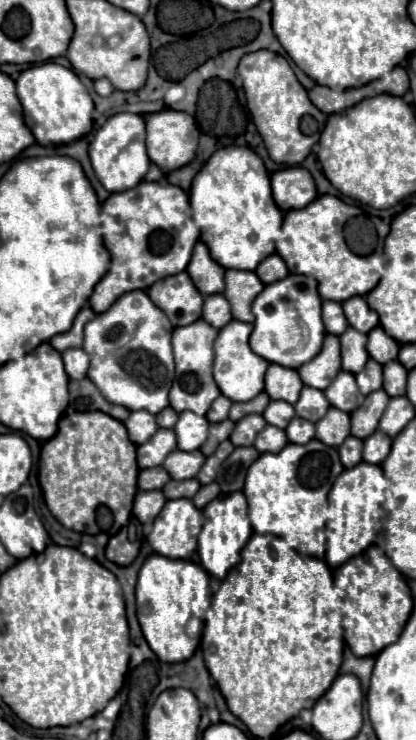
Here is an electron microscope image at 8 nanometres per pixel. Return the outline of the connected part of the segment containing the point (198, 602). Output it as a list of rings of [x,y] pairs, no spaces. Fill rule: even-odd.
[[[152,553],[140,573],[136,585],[136,609],[142,633],[150,649],[164,663],[178,663],[192,657],[198,647],[198,639],[186,633],[186,623],[192,617],[202,619],[204,611],[210,607],[210,577],[208,573],[186,559],[170,559],[158,553]]]

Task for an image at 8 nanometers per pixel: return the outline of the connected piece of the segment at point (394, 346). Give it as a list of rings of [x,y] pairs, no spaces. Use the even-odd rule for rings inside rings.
[[[380,325],[374,327],[368,333],[368,353],[372,359],[376,359],[378,363],[388,363],[392,359],[396,359],[400,351],[400,345],[396,343],[396,339],[392,339]]]

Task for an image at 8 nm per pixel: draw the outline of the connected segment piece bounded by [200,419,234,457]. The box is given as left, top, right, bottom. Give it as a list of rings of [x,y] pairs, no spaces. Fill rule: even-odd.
[[[224,419],[224,421],[220,421],[220,423],[212,423],[212,425],[210,425],[208,441],[204,443],[204,447],[200,447],[200,451],[204,451],[206,457],[212,455],[212,453],[216,451],[216,447],[218,447],[224,439],[230,437],[232,429],[234,429],[234,421],[230,421],[230,419]]]

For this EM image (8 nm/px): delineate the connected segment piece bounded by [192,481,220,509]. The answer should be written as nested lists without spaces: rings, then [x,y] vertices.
[[[212,481],[212,483],[208,483],[208,485],[202,485],[200,491],[192,497],[192,501],[196,503],[196,507],[202,509],[206,503],[210,503],[212,499],[216,499],[218,495],[220,495],[220,487],[218,487],[216,481]]]

